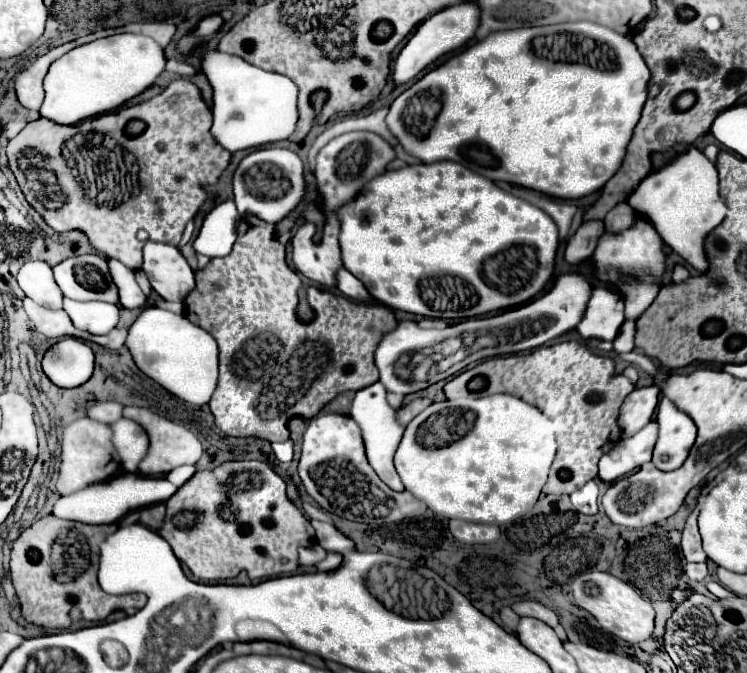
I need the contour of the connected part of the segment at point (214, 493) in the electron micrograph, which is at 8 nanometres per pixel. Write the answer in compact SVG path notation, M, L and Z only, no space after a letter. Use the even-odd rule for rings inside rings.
M226 462L214 470L196 472L178 492L166 502L166 518L164 528L158 534L172 546L176 558L184 562L196 578L202 582L216 582L216 580L232 580L242 570L246 570L250 580L266 578L266 576L280 576L292 574L298 568L298 548L308 546L314 542L314 528L304 518L304 514L288 500L284 480L266 464L266 462ZM240 472L254 472L260 474L260 486L252 490L238 490L232 492L226 488L230 476Z

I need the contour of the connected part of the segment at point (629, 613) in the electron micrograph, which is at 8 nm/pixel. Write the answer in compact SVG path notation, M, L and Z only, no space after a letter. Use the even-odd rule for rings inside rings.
M580 572L572 578L572 592L576 606L588 610L602 626L602 630L610 632L612 636L622 638L624 642L636 644L646 638L650 638L654 630L654 608L648 598L642 596L642 592L630 584L624 582L608 572Z

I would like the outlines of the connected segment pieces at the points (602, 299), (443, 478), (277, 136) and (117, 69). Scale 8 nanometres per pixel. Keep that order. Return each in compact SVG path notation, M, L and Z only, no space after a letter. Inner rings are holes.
M604 286L594 288L584 320L578 324L582 338L613 341L625 320L624 298Z
M494 394L474 400L444 400L428 406L406 426L404 438L394 456L394 464L406 490L422 500L432 512L444 518L500 526L522 518L534 508L542 486L548 480L556 448L558 444L552 422L538 408L510 394Z
M206 50L200 54L200 68L212 86L212 134L226 150L258 148L268 142L286 140L298 120L296 112L296 84L274 72L260 70L240 56L224 54L220 50Z
M116 34L78 46L50 66L44 78L46 98L40 116L56 124L78 124L86 118L112 112L150 88L164 72L164 64L164 48L142 34Z

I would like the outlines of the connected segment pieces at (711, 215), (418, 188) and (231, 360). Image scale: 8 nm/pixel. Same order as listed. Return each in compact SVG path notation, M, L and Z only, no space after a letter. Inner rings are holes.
M690 148L662 170L652 172L652 178L646 178L646 193L642 193L642 187L637 187L627 202L619 203L615 211L606 215L606 232L619 233L630 228L636 219L635 211L644 212L674 252L678 252L696 270L706 272L708 260L704 254L704 236L724 220L726 206L718 194L718 172L702 152Z
M456 162L414 164L384 172L370 180L364 192L346 204L338 216L342 222L340 248L344 268L352 272L376 300L394 310L428 318L478 318L532 300L544 290L554 274L554 258L558 250L558 226L554 220L544 210L500 190L492 180ZM512 246L528 246L534 250L530 264L536 266L532 266L534 272L530 270L530 282L514 296L508 296L484 282L482 264L490 256Z
M256 216L240 222L234 250L228 256L212 258L202 270L196 272L196 288L184 300L184 312L190 322L210 332L218 342L220 380L208 406L216 418L216 426L226 436L252 436L268 442L284 442L290 438L290 418L314 418L338 394L362 390L378 382L374 348L386 332L396 328L398 320L394 312L380 304L352 304L348 298L336 296L334 292L308 288L308 304L314 310L314 318L304 322L296 314L300 288L300 276L288 268L284 246L274 234L274 224L266 224ZM266 334L274 336L276 346L264 338Z

